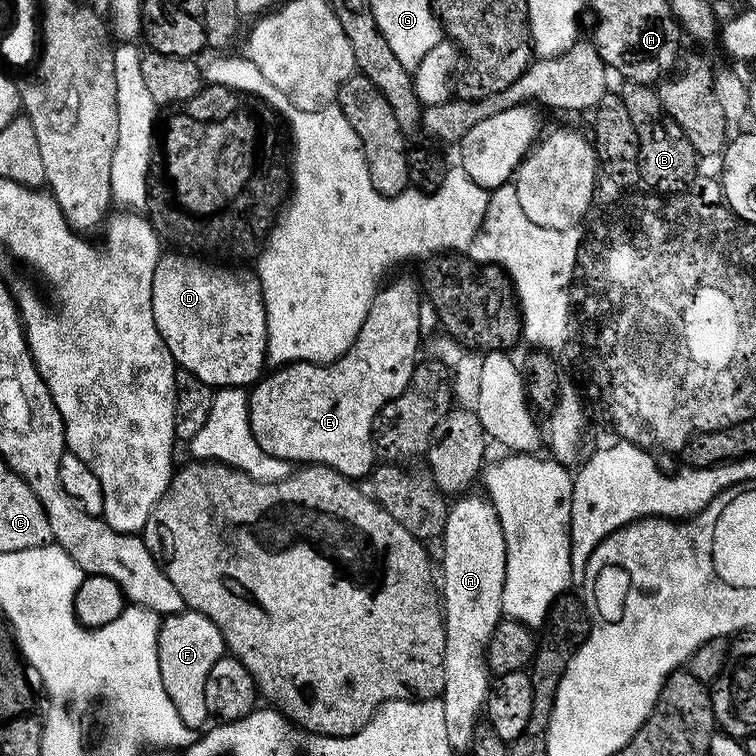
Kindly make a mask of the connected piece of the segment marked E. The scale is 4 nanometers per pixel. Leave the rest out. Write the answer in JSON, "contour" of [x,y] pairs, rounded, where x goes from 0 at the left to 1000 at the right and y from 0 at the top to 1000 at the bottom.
{"contour":[[[540,365],[512,376],[499,385],[484,415],[484,426],[479,426],[479,437],[458,468],[438,481],[377,481],[366,485],[328,519],[331,569],[352,601],[382,611],[393,608],[390,612],[397,616],[429,614],[462,632],[485,631],[493,623],[492,566],[497,562],[497,549],[505,537],[511,537],[511,532],[526,526],[526,521],[537,516],[553,480],[550,464],[558,454],[553,426],[558,401],[557,377],[552,372],[549,376]]]}

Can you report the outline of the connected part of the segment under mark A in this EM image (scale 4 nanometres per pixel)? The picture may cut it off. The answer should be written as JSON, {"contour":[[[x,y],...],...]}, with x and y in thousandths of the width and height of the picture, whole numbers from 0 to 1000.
{"contour":[[[614,653],[607,657],[604,667],[599,665],[593,673],[593,684],[590,685],[590,696],[585,718],[587,718],[587,772],[585,767],[585,808],[587,812],[587,837],[590,839],[590,860],[587,861],[587,914],[581,922],[586,943],[590,947],[590,964],[594,984],[599,995],[610,997],[618,996],[624,988],[624,981],[630,976],[630,964],[638,952],[638,943],[642,940],[646,930],[646,911],[648,909],[648,890],[646,886],[646,851],[653,839],[653,833],[660,828],[664,819],[667,803],[664,802],[664,780],[669,770],[669,712],[664,701],[664,690],[659,685],[659,680],[653,675],[649,661],[644,655],[634,653],[635,656],[619,656]]]}

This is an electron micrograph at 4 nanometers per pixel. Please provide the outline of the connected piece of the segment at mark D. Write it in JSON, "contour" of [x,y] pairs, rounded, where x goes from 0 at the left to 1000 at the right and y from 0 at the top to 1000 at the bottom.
{"contour":[[[241,333],[229,335],[213,337],[200,380],[205,430],[226,471],[242,491],[257,495],[282,513],[337,509],[348,499],[354,464],[354,433],[344,366],[328,354],[284,349]]]}

